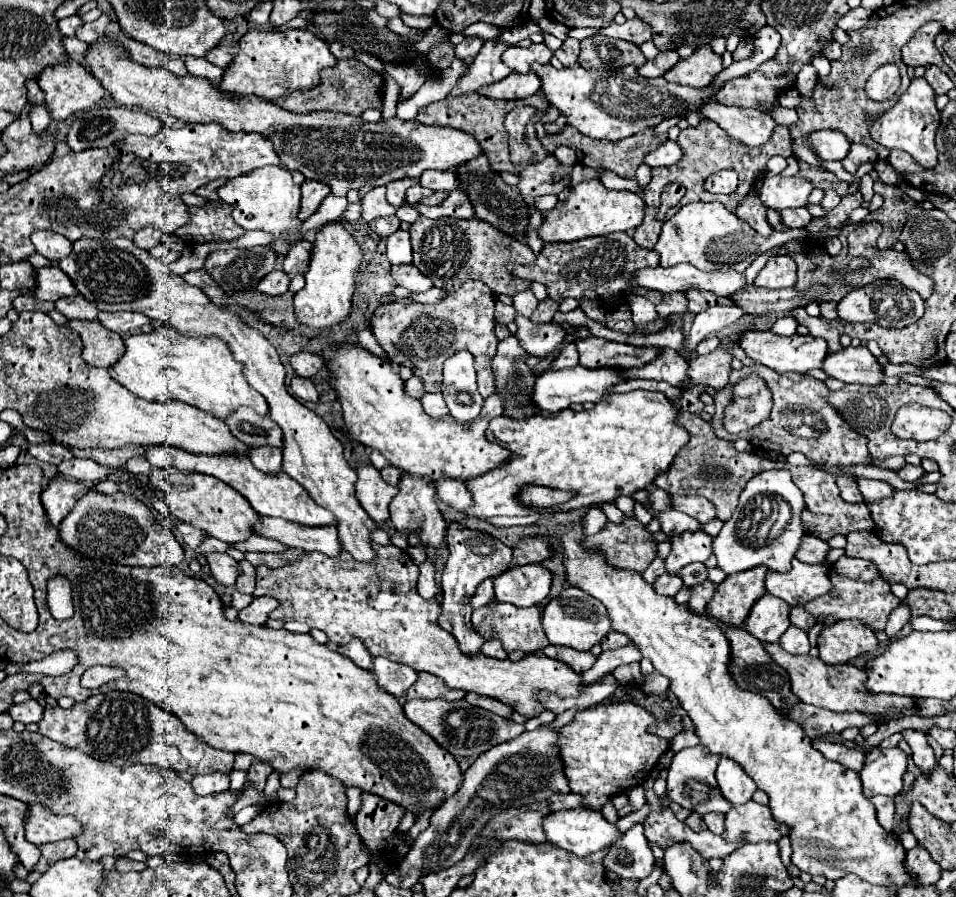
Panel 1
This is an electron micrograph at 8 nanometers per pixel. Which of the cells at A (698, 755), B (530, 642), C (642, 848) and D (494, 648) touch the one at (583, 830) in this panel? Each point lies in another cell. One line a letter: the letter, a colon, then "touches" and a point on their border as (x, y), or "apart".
A: apart
B: apart
C: touches (616, 843)
D: apart

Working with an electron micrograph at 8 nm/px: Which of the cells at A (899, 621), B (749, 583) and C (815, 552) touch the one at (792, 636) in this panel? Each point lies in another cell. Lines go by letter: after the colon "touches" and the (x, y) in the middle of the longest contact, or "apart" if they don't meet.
A: apart
B: apart
C: apart

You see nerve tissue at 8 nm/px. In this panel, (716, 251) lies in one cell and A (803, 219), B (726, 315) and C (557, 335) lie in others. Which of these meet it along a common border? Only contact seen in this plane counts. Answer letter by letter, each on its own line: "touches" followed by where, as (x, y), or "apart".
A: touches (797, 228)
B: apart
C: apart

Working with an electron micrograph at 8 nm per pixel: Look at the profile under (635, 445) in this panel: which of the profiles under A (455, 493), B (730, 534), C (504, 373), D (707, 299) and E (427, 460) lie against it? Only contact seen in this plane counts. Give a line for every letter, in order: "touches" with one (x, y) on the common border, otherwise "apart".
A: touches (472, 495)
B: apart
C: touches (520, 420)
D: apart
E: touches (496, 443)

